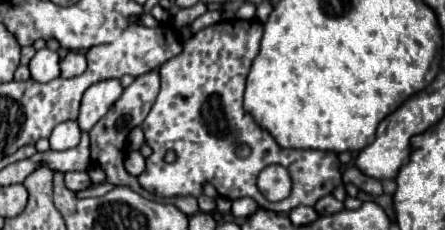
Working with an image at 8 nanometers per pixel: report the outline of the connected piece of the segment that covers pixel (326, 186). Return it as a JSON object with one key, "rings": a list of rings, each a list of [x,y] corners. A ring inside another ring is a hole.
{"rings":[[[220,20],[214,26],[208,26],[194,34],[190,40],[184,42],[184,50],[162,64],[160,76],[162,76],[162,88],[160,94],[148,112],[142,130],[146,134],[146,144],[152,148],[152,154],[146,158],[146,170],[138,176],[138,182],[144,190],[150,194],[156,194],[158,198],[178,198],[178,196],[194,196],[198,198],[202,194],[204,184],[212,184],[220,196],[228,200],[250,196],[258,202],[264,210],[284,212],[288,214],[296,206],[314,206],[320,198],[332,194],[336,186],[342,184],[342,172],[340,162],[334,152],[322,152],[322,150],[294,150],[294,148],[280,148],[276,140],[260,128],[254,118],[242,108],[242,94],[244,94],[244,82],[250,70],[250,64],[254,56],[258,54],[262,38],[262,24],[254,20]],[[248,144],[252,154],[248,158],[236,156],[236,146]],[[168,150],[176,152],[176,160],[172,164],[164,162],[164,154]],[[270,164],[282,164],[292,178],[292,194],[282,202],[270,202],[262,196],[262,192],[256,186],[258,174],[264,170],[264,166]]]}

